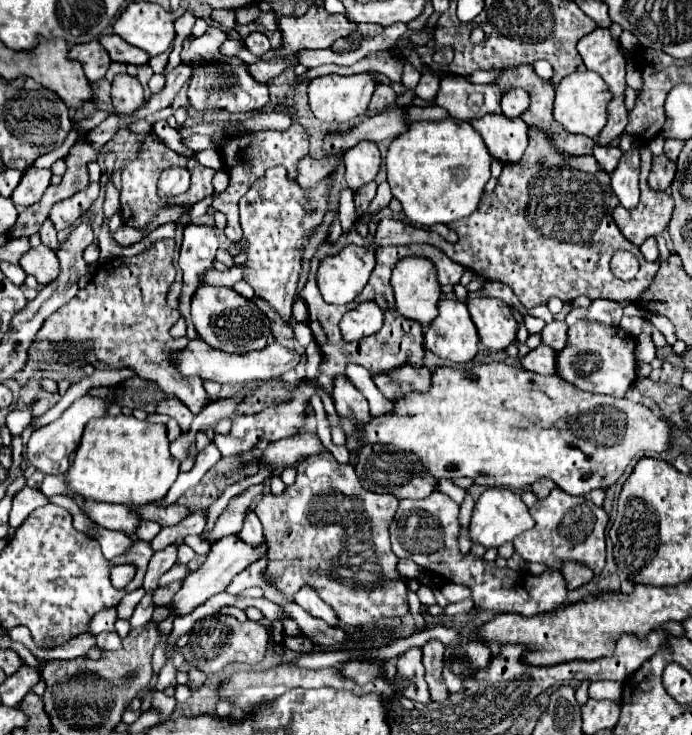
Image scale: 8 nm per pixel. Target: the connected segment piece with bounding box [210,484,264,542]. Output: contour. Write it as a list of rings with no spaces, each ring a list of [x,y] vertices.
[[[256,484],[246,488],[242,494],[234,496],[226,506],[226,510],[220,514],[220,518],[216,520],[216,526],[210,532],[210,542],[216,542],[230,534],[238,534],[242,530],[242,522],[246,518],[248,508],[254,504],[256,498],[262,496],[262,492],[264,492],[264,484]]]

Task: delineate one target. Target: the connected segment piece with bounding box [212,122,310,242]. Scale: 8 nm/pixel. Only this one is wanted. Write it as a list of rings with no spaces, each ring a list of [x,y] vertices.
[[[292,122],[292,126],[284,132],[262,130],[262,132],[224,134],[220,138],[220,152],[224,156],[224,166],[228,170],[230,180],[228,180],[228,188],[214,198],[212,206],[214,206],[214,210],[222,212],[228,220],[224,234],[230,242],[240,242],[240,238],[242,238],[242,228],[240,228],[240,220],[238,220],[238,200],[248,192],[254,181],[262,177],[270,167],[284,166],[290,180],[294,180],[298,176],[298,162],[308,154],[308,148],[310,148],[308,134],[298,122]]]

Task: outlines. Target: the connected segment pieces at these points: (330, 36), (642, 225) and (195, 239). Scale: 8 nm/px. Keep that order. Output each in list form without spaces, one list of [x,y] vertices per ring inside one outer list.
[[[312,4],[308,8],[308,12],[300,18],[286,18],[282,16],[278,20],[278,28],[282,32],[282,38],[284,38],[284,46],[278,52],[278,58],[276,60],[268,60],[268,62],[262,62],[258,60],[256,64],[250,66],[250,74],[254,74],[254,78],[258,78],[258,82],[268,82],[272,76],[278,76],[284,68],[288,68],[290,64],[296,64],[296,58],[294,54],[302,48],[330,48],[334,40],[342,38],[342,36],[350,36],[352,32],[356,34],[362,34],[362,38],[374,38],[378,36],[384,28],[380,24],[352,24],[344,14],[328,14],[322,6],[318,4]]]
[[[648,146],[639,148],[640,152],[640,202],[636,208],[628,210],[624,206],[616,206],[612,212],[612,218],[622,232],[622,236],[632,242],[634,246],[640,246],[646,238],[660,234],[670,216],[674,202],[666,192],[654,192],[648,186],[647,179],[651,170],[652,153]]]
[[[186,226],[184,228],[184,242],[180,248],[180,268],[184,272],[184,288],[182,288],[182,304],[180,312],[188,320],[188,338],[196,338],[196,330],[190,324],[190,298],[194,290],[200,286],[200,276],[212,268],[212,262],[216,258],[218,250],[218,238],[212,232],[212,228],[200,228],[200,226]]]

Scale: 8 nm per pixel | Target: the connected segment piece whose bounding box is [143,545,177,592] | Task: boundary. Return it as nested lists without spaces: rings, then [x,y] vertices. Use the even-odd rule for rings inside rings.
[[[170,545],[164,550],[154,553],[148,564],[143,582],[143,588],[147,592],[159,587],[159,578],[176,563],[176,558],[177,547],[175,545]]]

